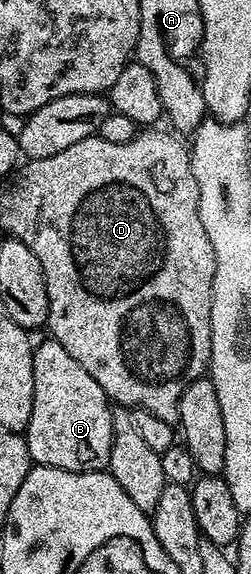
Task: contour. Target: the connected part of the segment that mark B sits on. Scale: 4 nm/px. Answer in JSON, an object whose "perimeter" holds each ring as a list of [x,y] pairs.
{"perimeter":[[[50,337],[44,339],[44,343],[33,350],[33,413],[25,432],[32,464],[66,471],[104,470],[113,441],[112,404],[101,385],[97,385],[97,381],[93,381],[93,377],[81,369],[79,362],[57,340]]]}

